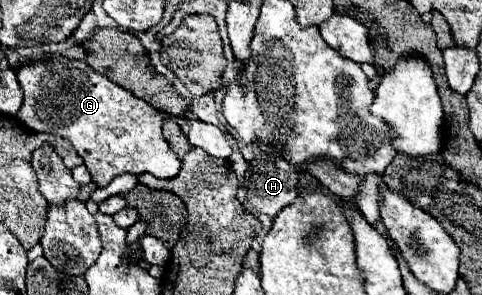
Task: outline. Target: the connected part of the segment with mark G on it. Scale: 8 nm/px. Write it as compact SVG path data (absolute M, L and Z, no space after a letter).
M49 56L49 60L23 64L17 70L17 80L23 88L23 106L17 112L19 122L33 132L47 132L71 140L73 148L83 158L91 174L91 182L95 182L99 188L107 186L115 176L121 174L139 176L147 172L163 180L177 176L181 168L181 160L169 148L161 130L165 114L151 108L145 100L129 94L125 88L119 88L115 82L107 80L105 76L97 74L87 62L71 60L65 56Z

